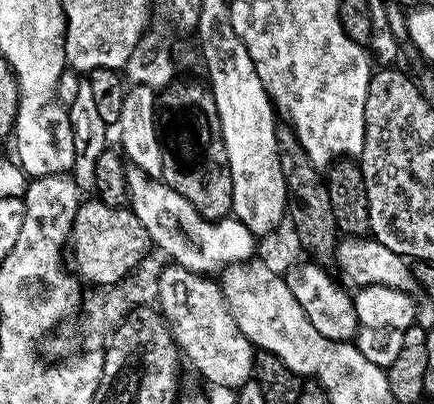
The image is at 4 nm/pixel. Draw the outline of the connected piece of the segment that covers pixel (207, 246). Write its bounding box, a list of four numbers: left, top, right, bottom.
[128,168,255,275]

